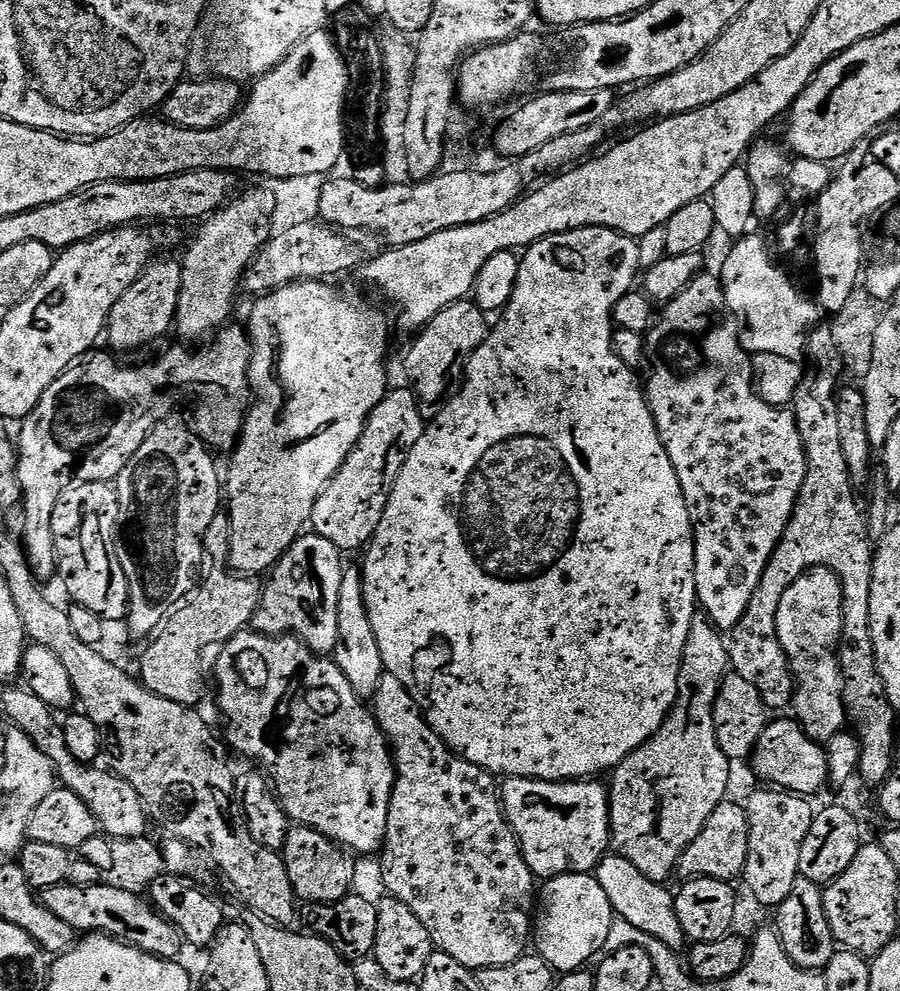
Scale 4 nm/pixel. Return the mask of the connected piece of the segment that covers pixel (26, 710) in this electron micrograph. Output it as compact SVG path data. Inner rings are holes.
M14 686L3 689L5 690L4 712L8 715L9 720L7 723L11 727L25 732L36 743L38 750L42 750L42 754L46 754L46 758L50 758L50 762L56 768L59 783L73 791L82 802L88 804L97 825L109 837L117 840L143 837L148 832L146 830L148 824L150 825L150 817L144 811L144 804L134 790L134 786L130 786L130 782L126 782L111 770L103 772L102 769L98 768L99 766L93 766L91 763L84 763L78 758L74 758L74 755L67 748L61 721L59 719L56 721L57 713L52 707L46 702L42 702L42 698L38 698L27 688L23 686L12 687Z

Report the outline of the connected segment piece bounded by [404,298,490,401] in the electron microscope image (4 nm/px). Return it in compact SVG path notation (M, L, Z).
M465 298L442 310L429 324L419 329L417 336L420 337L409 346L408 353L404 356L404 376L409 380L407 383L411 391L421 401L441 399L440 391L443 390L448 375L484 345L484 339L490 331L488 320L489 317L477 304Z

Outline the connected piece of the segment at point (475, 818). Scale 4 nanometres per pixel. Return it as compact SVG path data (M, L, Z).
M385 672L383 678L378 682L376 693L372 695L370 708L375 715L376 725L380 727L380 731L384 733L390 745L392 759L396 766L396 781L392 787L392 797L388 807L384 842L378 856L387 895L394 897L395 900L406 902L406 906L410 906L410 910L414 910L414 918L418 918L418 922L422 922L422 926L430 934L433 949L450 954L450 958L454 958L454 962L462 962L462 966L473 970L506 966L510 962L514 962L520 956L525 955L527 948L524 947L529 947L530 937L533 935L534 890L532 894L532 883L534 883L534 877L530 866L526 866L524 855L520 852L520 844L516 841L516 835L512 833L512 827L509 826L508 819L504 817L504 810L498 795L497 777L486 771L485 768L479 768L466 762L461 756L457 756L452 749L445 746L440 735L426 722L426 718L414 702L414 698L410 698L410 690L406 690L406 686L402 686L402 682L398 682L398 678L394 678L394 674Z

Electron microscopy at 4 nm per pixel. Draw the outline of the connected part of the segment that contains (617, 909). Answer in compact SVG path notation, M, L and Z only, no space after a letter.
M605 854L596 865L594 875L598 885L606 892L612 911L630 927L637 928L637 933L652 936L673 950L680 950L686 944L684 931L678 922L673 893L668 893L663 883L646 878L646 874L642 874L634 862L626 862L626 858L615 854Z

